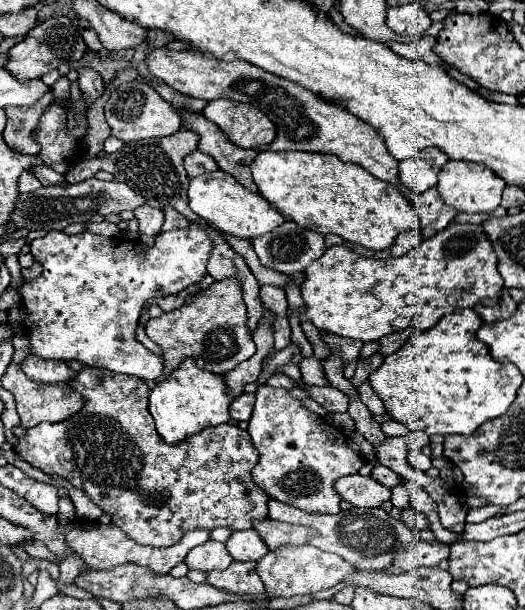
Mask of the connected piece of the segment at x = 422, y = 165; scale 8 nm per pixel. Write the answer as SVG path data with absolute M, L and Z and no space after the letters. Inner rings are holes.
M432 147L428 149L428 157L410 157L400 161L400 181L408 185L416 193L424 193L430 187L436 187L438 173L442 165L448 161L446 153Z

